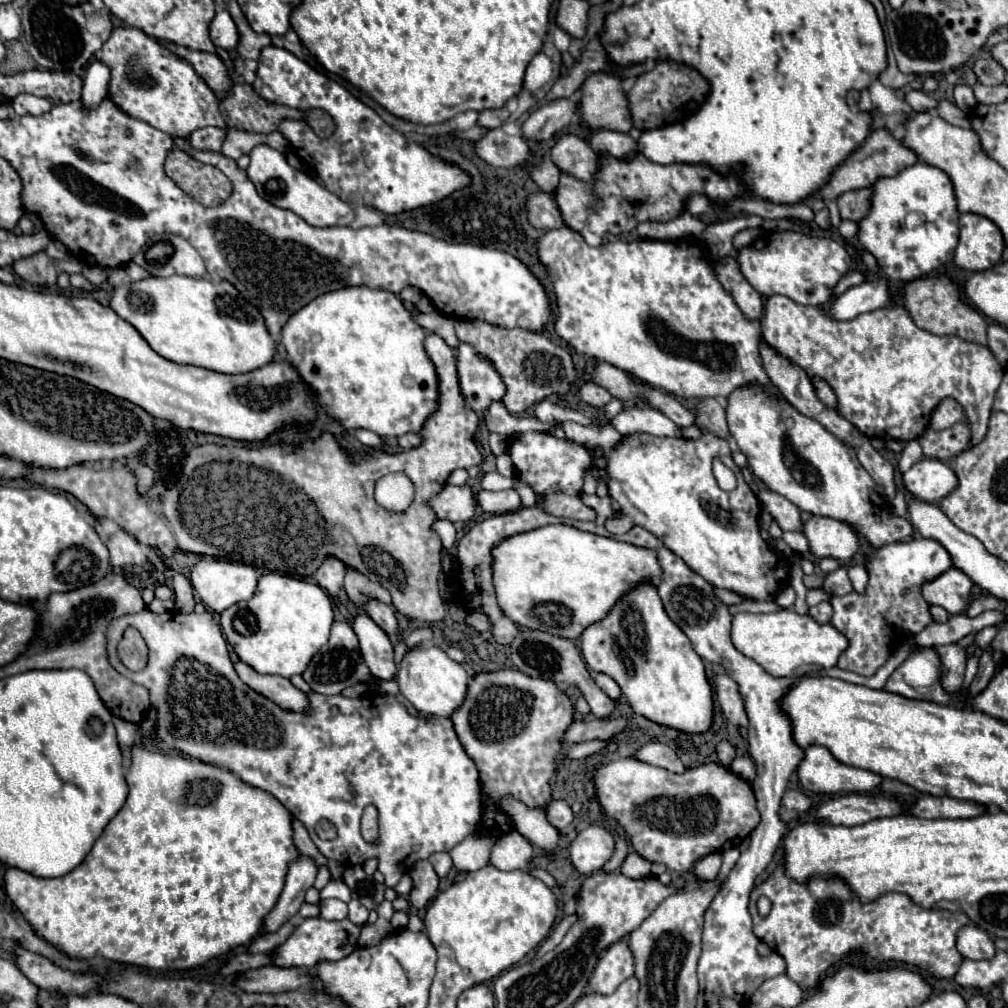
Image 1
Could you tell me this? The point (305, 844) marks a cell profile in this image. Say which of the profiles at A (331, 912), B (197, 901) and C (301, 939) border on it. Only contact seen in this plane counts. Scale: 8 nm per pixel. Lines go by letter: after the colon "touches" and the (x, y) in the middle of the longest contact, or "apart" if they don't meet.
A: apart
B: touches (291, 835)
C: apart

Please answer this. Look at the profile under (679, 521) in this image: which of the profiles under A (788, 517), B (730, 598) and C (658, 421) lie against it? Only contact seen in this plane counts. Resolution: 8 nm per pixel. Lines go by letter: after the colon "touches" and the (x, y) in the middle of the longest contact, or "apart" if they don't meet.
A: touches (758, 502)
B: touches (733, 590)
C: touches (653, 435)

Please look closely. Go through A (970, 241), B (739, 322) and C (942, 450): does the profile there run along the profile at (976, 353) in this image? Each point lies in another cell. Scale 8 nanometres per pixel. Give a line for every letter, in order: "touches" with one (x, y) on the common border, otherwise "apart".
A: apart
B: touches (761, 330)
C: touches (970, 430)

